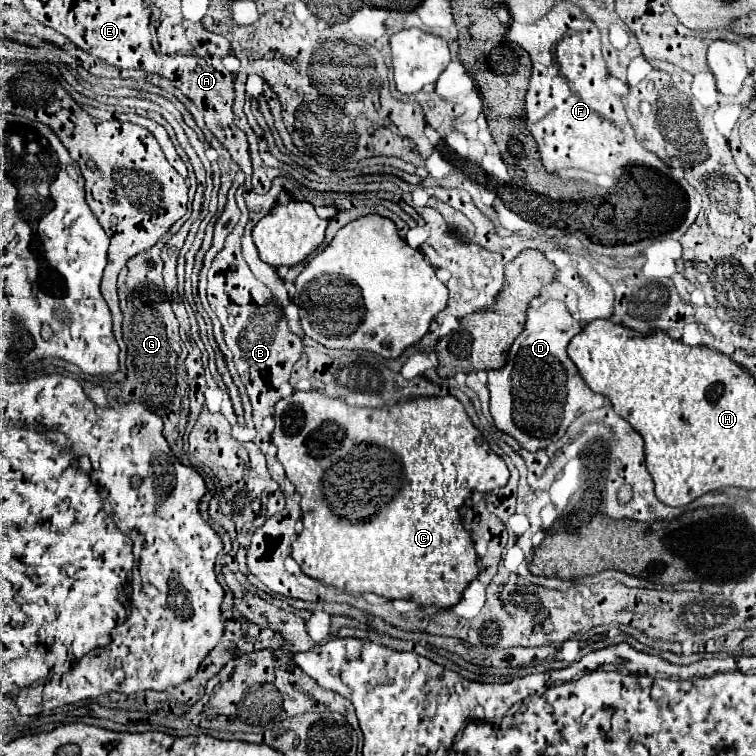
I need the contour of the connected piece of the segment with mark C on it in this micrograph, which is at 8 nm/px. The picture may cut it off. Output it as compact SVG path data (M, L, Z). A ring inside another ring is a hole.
M295 390L291 396L287 396L287 398L283 398L275 404L273 420L275 420L275 430L273 430L271 440L277 446L277 460L283 464L287 478L291 480L297 494L301 496L303 532L291 544L291 558L299 564L299 568L305 576L321 580L323 584L335 586L335 588L345 590L349 594L373 592L373 594L379 594L387 600L403 598L403 600L411 600L419 606L439 606L443 610L455 606L461 600L463 590L469 586L471 580L477 578L479 568L477 568L477 554L475 554L475 548L473 548L471 533L463 526L462 518L459 516L459 508L465 505L465 500L471 496L471 492L487 494L487 492L493 492L495 488L505 486L507 480L509 480L509 470L507 470L507 464L489 448L489 444L483 442L483 436L473 426L473 422L467 416L463 404L455 396L415 398L415 400L403 402L403 404L393 404L391 410L389 410L389 406L383 406L383 408L355 408L355 406L347 406L339 398L329 398L319 390L309 390L309 392ZM327 472L333 476L333 480L323 490L325 494L321 496L321 480L325 478Z

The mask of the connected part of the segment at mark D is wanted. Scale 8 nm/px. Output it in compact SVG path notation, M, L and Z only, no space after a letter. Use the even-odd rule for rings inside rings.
M549 300L539 308L529 308L525 330L513 342L507 364L501 370L489 372L487 388L491 394L493 422L497 430L513 436L529 452L557 442L577 416L597 410L605 402L601 394L589 390L567 356L567 344L577 332L581 332L581 324L563 302Z

